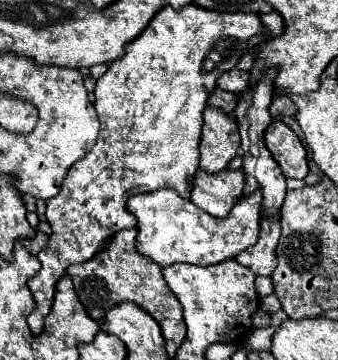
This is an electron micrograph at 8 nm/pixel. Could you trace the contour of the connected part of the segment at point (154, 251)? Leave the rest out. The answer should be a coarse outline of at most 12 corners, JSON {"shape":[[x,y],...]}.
{"shape":[[170,189],[134,195],[138,251],[160,267],[252,247],[262,191],[226,219]]}

